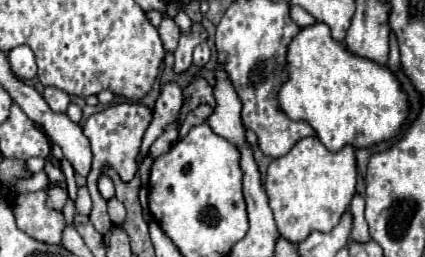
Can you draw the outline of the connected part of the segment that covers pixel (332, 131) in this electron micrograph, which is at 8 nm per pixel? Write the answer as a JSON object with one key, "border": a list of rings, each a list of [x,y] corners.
{"border":[[[316,23],[298,31],[286,51],[286,73],[288,79],[278,91],[278,107],[290,119],[306,121],[316,131],[316,137],[322,141],[322,145],[330,151],[340,151],[344,145],[354,145],[354,149],[358,149],[392,139],[408,115],[408,99],[390,69],[352,55],[344,43],[332,39],[326,23]]]}

